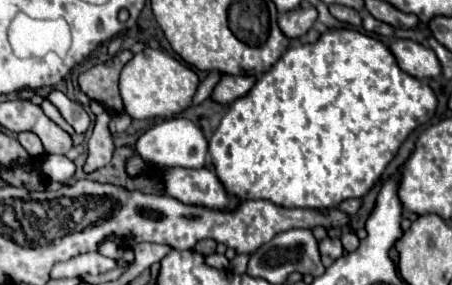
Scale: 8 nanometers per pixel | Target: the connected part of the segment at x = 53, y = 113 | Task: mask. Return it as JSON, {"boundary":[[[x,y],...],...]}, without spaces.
{"boundary":[[[45,99],[45,101],[41,103],[41,107],[43,107],[43,111],[47,113],[47,117],[49,117],[51,121],[55,121],[55,123],[57,123],[61,129],[65,129],[65,131],[67,131],[67,133],[71,133],[71,135],[75,133],[75,131],[73,131],[73,127],[71,127],[71,125],[69,125],[69,123],[67,123],[63,117],[61,117],[59,109],[57,109],[57,107],[55,107],[51,101],[47,101],[47,99]]]}

